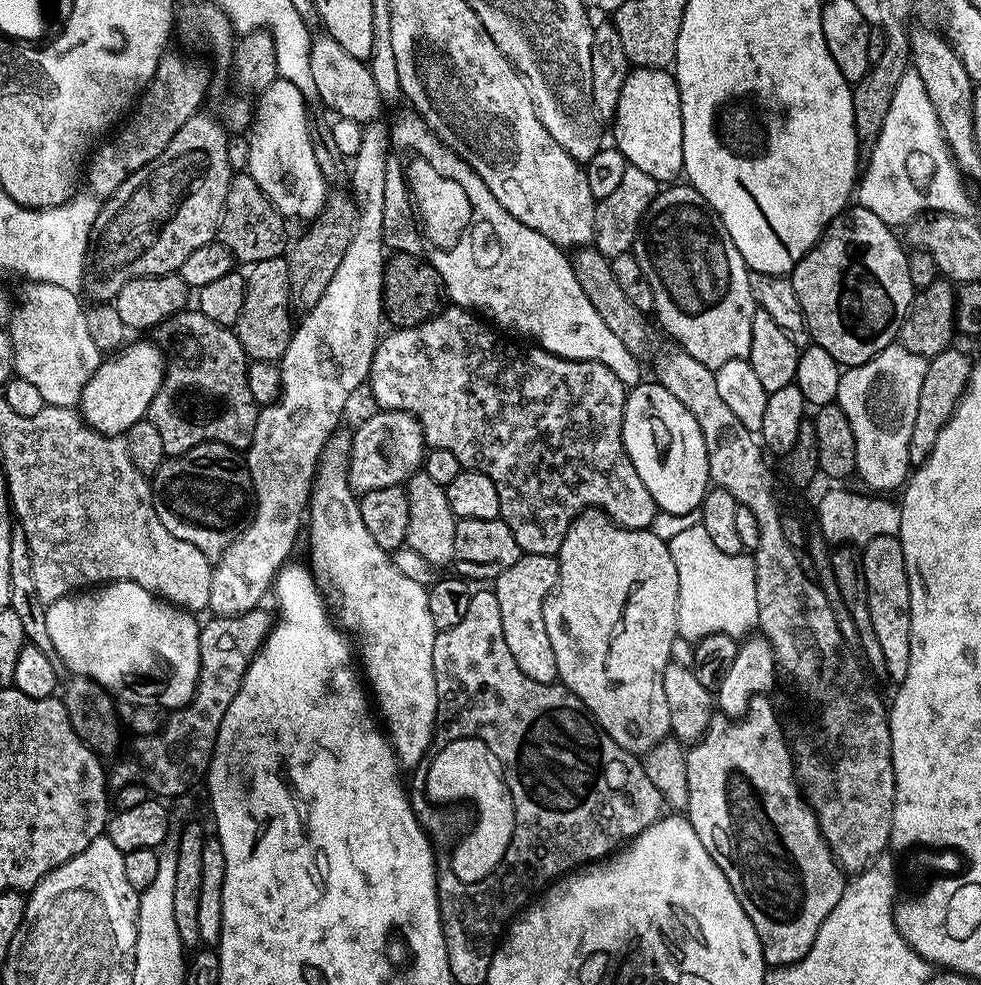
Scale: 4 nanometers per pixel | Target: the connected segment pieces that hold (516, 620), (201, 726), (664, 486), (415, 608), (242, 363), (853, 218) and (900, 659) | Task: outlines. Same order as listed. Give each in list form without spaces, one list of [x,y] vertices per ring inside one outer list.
[[[546,554],[520,555],[518,562],[514,562],[510,570],[497,576],[494,581],[498,610],[502,610],[502,634],[506,638],[506,646],[510,646],[514,662],[518,662],[518,670],[522,670],[526,678],[534,678],[534,682],[543,684],[555,684],[558,680],[554,646],[550,646],[550,634],[546,634],[544,603],[553,595],[559,582],[559,559]]]
[[[258,607],[237,616],[208,618],[208,621],[202,624],[199,629],[198,690],[193,705],[168,717],[168,727],[161,739],[155,742],[133,741],[132,756],[133,759],[136,758],[137,764],[128,760],[118,770],[109,773],[111,787],[124,787],[141,780],[143,787],[153,797],[161,796],[156,798],[165,800],[164,802],[191,796],[197,791],[195,788],[199,784],[201,787],[202,781],[207,777],[208,767],[212,764],[222,718],[226,710],[230,710],[230,702],[234,702],[234,694],[238,694],[250,662],[256,657],[257,650],[264,645],[268,633],[272,631],[273,613],[264,611],[263,607]]]
[[[641,382],[627,389],[624,397],[624,417],[622,418],[622,442],[630,462],[634,462],[634,470],[638,470],[638,478],[650,490],[650,498],[654,498],[657,509],[670,514],[690,514],[696,512],[704,502],[704,493],[710,487],[708,475],[708,459],[706,458],[706,442],[702,438],[702,430],[698,430],[698,422],[694,422],[694,414],[670,394],[659,382]]]
[[[347,431],[333,432],[332,437],[324,443],[316,475],[312,477],[310,507],[306,512],[306,536],[308,532],[308,544],[312,547],[310,571],[326,593],[327,603],[339,627],[358,641],[358,664],[362,669],[367,691],[374,701],[375,711],[382,721],[383,731],[392,741],[397,762],[401,769],[413,770],[425,763],[429,755],[428,747],[432,744],[432,731],[435,728],[437,731],[438,728],[434,678],[434,642],[438,629],[434,626],[434,618],[430,618],[428,588],[406,578],[406,574],[402,574],[398,566],[394,566],[391,555],[384,552],[378,542],[374,542],[373,536],[362,523],[358,496],[348,485],[351,442],[351,435]]]
[[[185,306],[147,320],[135,332],[143,349],[150,348],[160,355],[157,356],[158,363],[162,366],[159,385],[147,404],[142,423],[154,430],[161,461],[181,460],[183,456],[190,454],[190,450],[194,450],[194,446],[206,442],[218,442],[237,450],[247,449],[248,443],[252,441],[258,406],[254,398],[250,398],[250,388],[246,386],[249,363],[235,331],[218,326],[218,322],[210,322],[210,318],[203,316],[195,307]]]
[[[859,206],[849,207],[840,213],[827,228],[816,245],[807,252],[790,273],[794,294],[802,306],[808,323],[808,333],[814,344],[831,354],[840,366],[865,364],[870,358],[886,350],[900,335],[900,324],[912,305],[914,289],[907,266],[905,245],[895,236],[893,229],[878,214]]]
[[[879,536],[863,544],[860,569],[864,572],[870,623],[874,625],[874,638],[878,638],[878,647],[882,650],[884,672],[893,682],[902,681],[906,670],[910,670],[910,586],[900,537]]]

